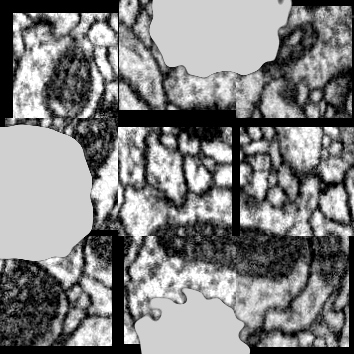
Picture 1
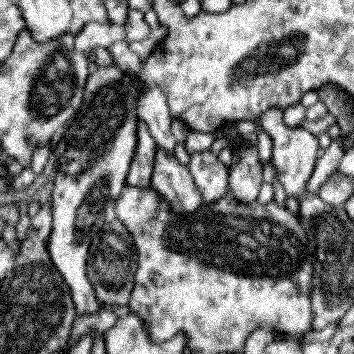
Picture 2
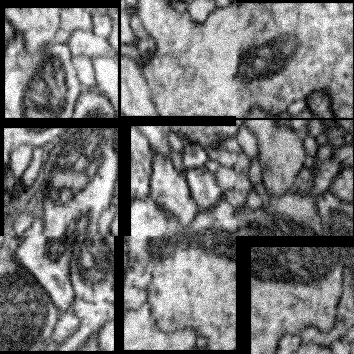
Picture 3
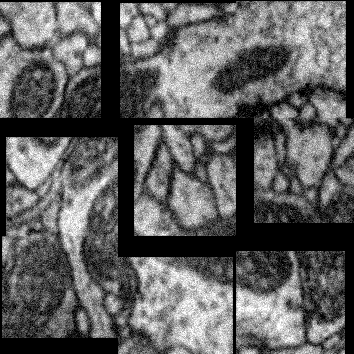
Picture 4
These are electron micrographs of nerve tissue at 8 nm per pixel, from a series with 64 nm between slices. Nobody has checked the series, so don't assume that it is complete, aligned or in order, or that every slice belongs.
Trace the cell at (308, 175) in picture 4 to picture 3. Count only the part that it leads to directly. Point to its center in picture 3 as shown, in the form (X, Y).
(281, 151)

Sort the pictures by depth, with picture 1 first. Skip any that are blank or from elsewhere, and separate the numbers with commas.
1, 3, 2, 4

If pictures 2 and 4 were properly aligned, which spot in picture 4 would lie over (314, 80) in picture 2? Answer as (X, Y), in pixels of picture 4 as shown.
(305, 81)

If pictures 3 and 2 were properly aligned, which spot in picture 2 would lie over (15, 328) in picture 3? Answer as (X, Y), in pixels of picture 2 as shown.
(34, 323)

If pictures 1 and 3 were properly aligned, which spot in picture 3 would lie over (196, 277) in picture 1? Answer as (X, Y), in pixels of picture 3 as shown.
(211, 275)

